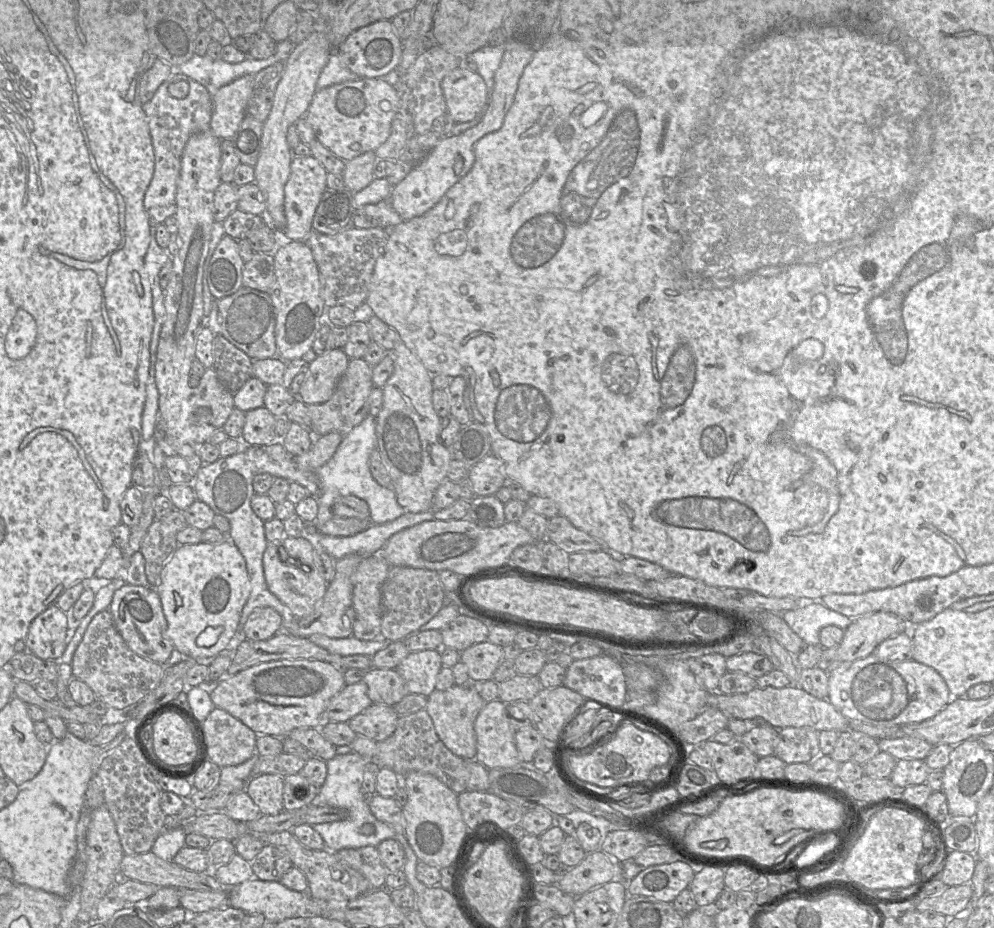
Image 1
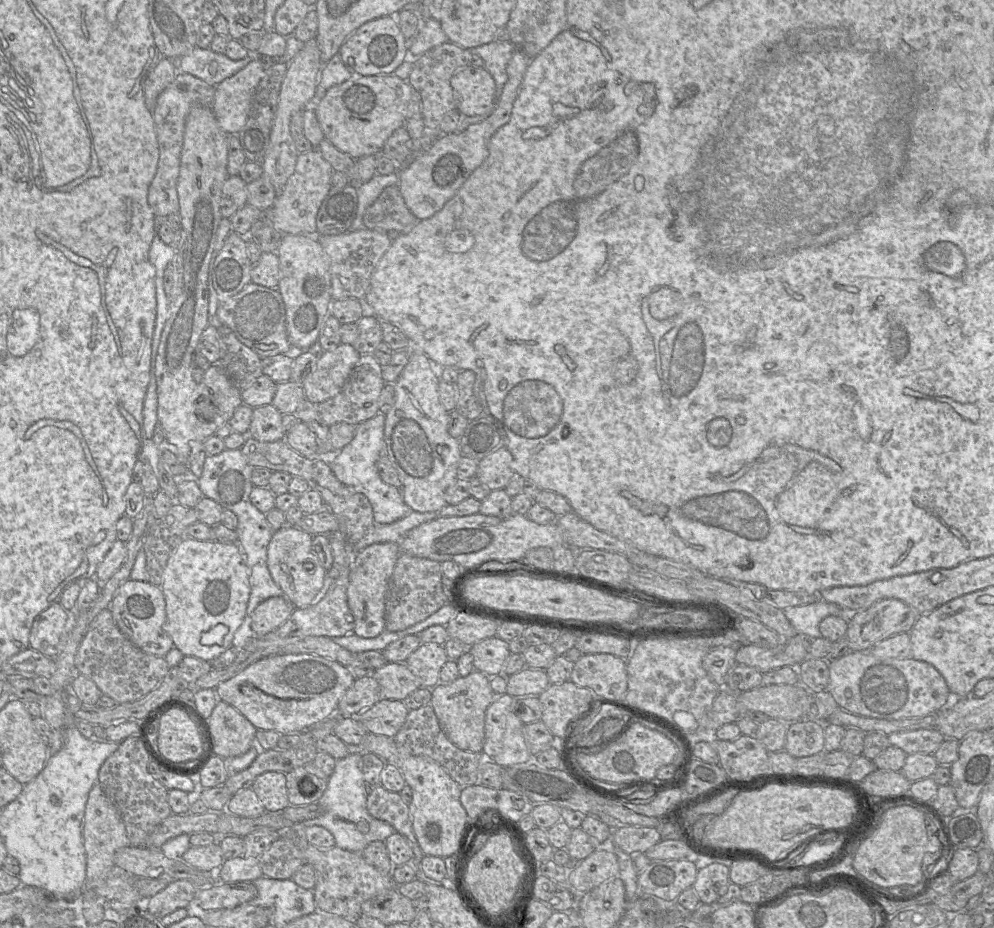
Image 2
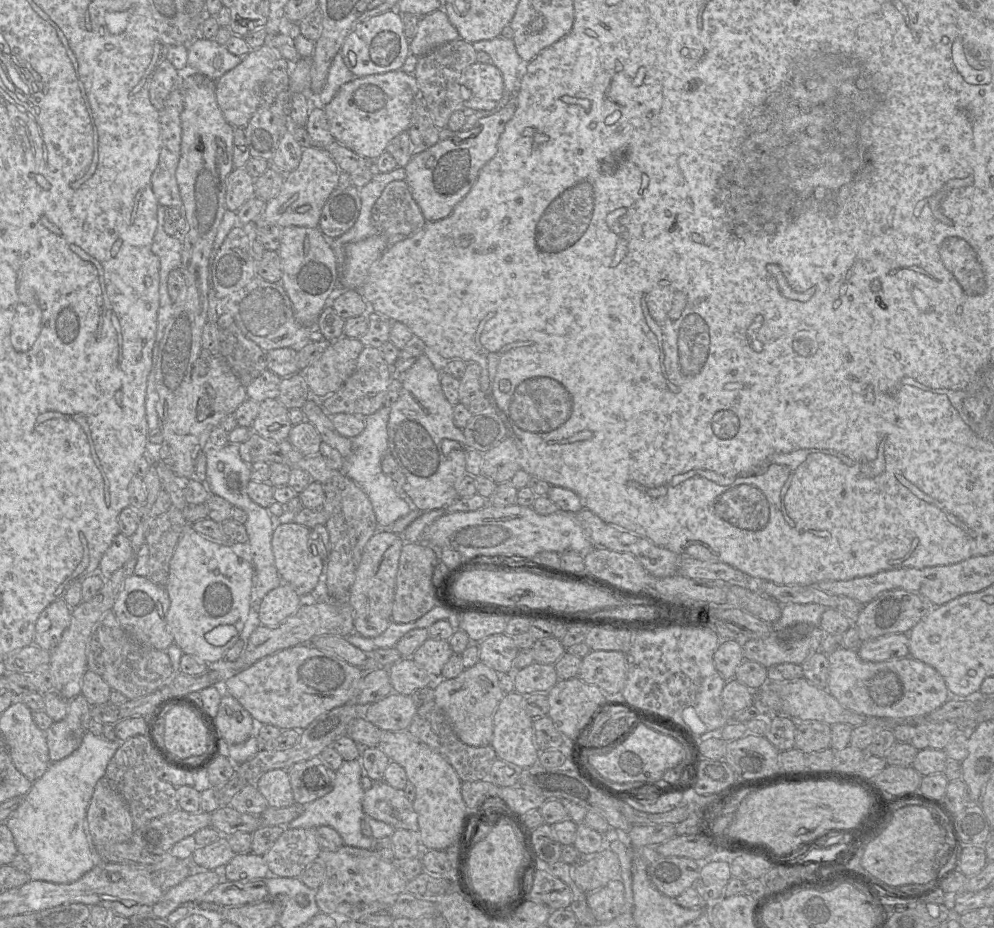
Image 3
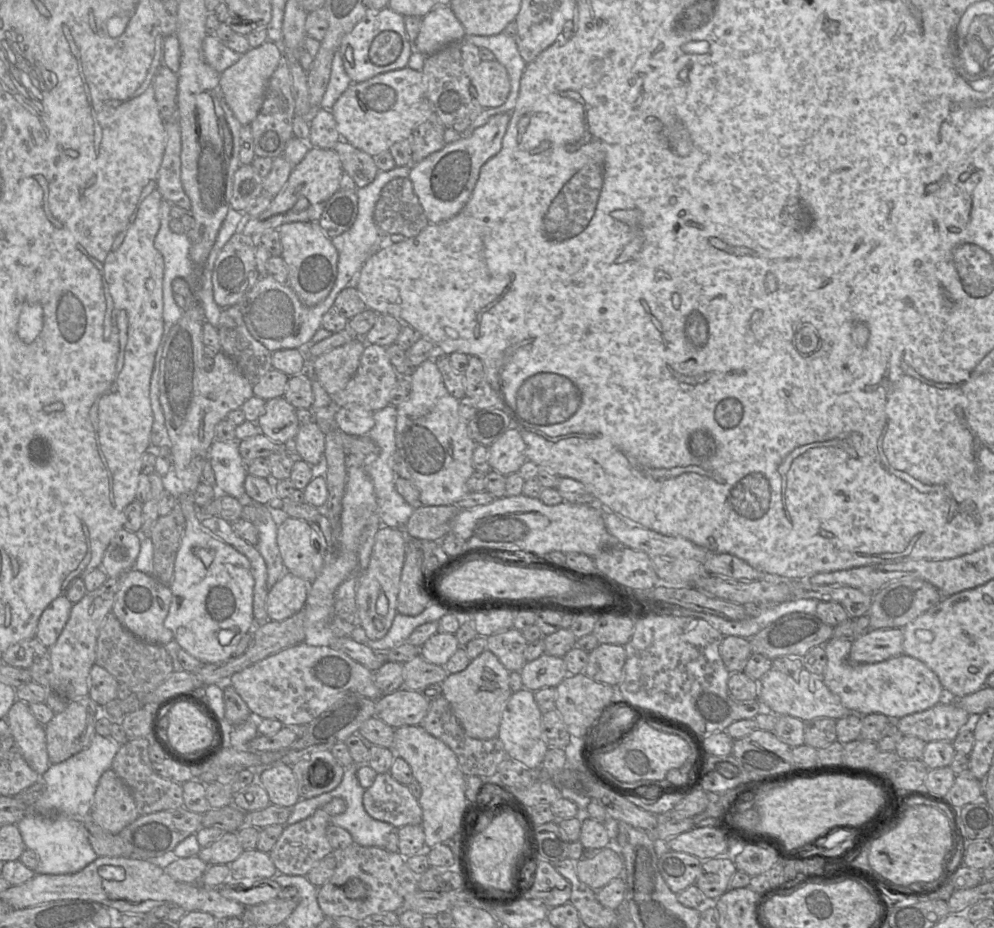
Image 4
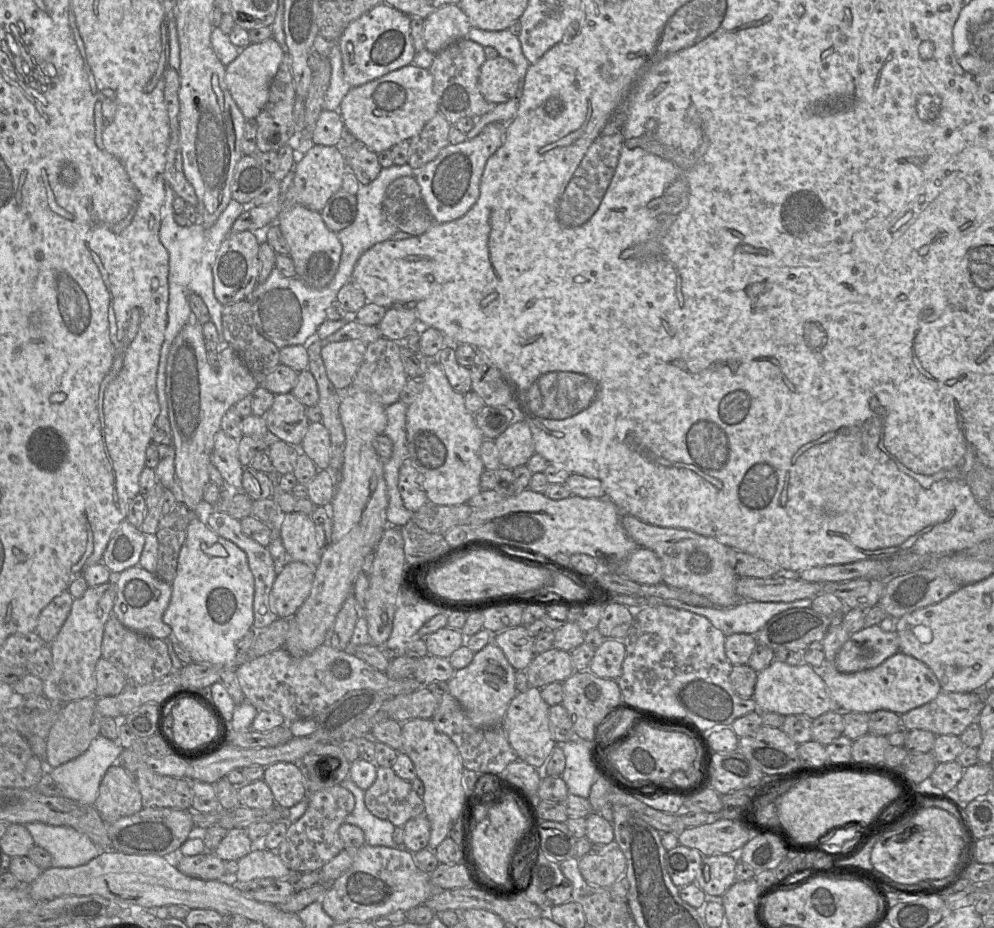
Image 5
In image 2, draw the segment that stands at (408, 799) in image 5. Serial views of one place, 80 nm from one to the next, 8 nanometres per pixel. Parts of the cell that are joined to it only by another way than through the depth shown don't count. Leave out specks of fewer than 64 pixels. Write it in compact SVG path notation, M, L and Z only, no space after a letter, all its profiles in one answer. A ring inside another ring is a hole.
M379 784L368 793L366 807L373 817L389 823L408 839L416 858L417 877L422 877L421 860L425 855L413 831L409 805L402 800L400 793L389 791Z

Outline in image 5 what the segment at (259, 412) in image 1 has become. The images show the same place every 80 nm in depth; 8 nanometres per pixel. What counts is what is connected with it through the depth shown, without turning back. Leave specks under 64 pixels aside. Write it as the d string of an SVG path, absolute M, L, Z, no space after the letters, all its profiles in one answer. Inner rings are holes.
M291 392L275 395L272 406L263 415L270 437L299 447L310 424L306 408Z

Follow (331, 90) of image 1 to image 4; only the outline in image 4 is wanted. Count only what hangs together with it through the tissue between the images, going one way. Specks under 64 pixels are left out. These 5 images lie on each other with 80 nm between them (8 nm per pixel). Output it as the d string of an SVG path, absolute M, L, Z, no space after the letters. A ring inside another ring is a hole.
M409 67L376 75L364 82L351 83L331 108L341 139L375 157L401 140L410 139L412 132L432 113L426 96L421 71Z

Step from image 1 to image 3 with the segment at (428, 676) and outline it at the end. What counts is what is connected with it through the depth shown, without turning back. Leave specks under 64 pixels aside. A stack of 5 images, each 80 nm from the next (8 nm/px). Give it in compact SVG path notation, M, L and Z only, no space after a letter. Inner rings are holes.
M428 638L419 648L416 649L411 658L420 668L424 669L429 674L437 679L443 679L441 678L441 671L452 654L453 651L448 641Z

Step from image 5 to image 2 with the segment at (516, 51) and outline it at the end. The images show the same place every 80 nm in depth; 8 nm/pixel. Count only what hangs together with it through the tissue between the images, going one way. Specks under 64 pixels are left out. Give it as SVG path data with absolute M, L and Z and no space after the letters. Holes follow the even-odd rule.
M493 41L470 50L473 55L479 55L483 59L484 68L493 77L497 88L497 102L507 82L506 67L515 49L510 41Z

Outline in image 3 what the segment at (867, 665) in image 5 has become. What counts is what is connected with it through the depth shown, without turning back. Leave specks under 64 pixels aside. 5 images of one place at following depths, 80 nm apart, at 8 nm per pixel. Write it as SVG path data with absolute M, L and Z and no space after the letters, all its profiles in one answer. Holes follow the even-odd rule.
M893 633L861 642L857 653L862 660L869 662L882 662L909 656L908 634Z

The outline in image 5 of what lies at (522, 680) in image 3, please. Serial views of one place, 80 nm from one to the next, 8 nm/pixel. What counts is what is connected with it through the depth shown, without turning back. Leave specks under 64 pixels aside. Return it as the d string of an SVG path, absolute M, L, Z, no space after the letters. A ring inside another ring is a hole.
M552 647L535 655L525 672L529 685L542 689L552 682L564 682L575 670L570 652Z

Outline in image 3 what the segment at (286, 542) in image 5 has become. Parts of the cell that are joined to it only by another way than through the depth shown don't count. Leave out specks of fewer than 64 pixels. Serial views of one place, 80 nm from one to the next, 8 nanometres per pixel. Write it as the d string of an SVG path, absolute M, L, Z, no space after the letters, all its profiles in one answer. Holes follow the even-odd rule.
M295 522L278 525L272 537L275 566L283 582L288 583L300 596L310 594L322 581L325 561L311 551L311 529Z

